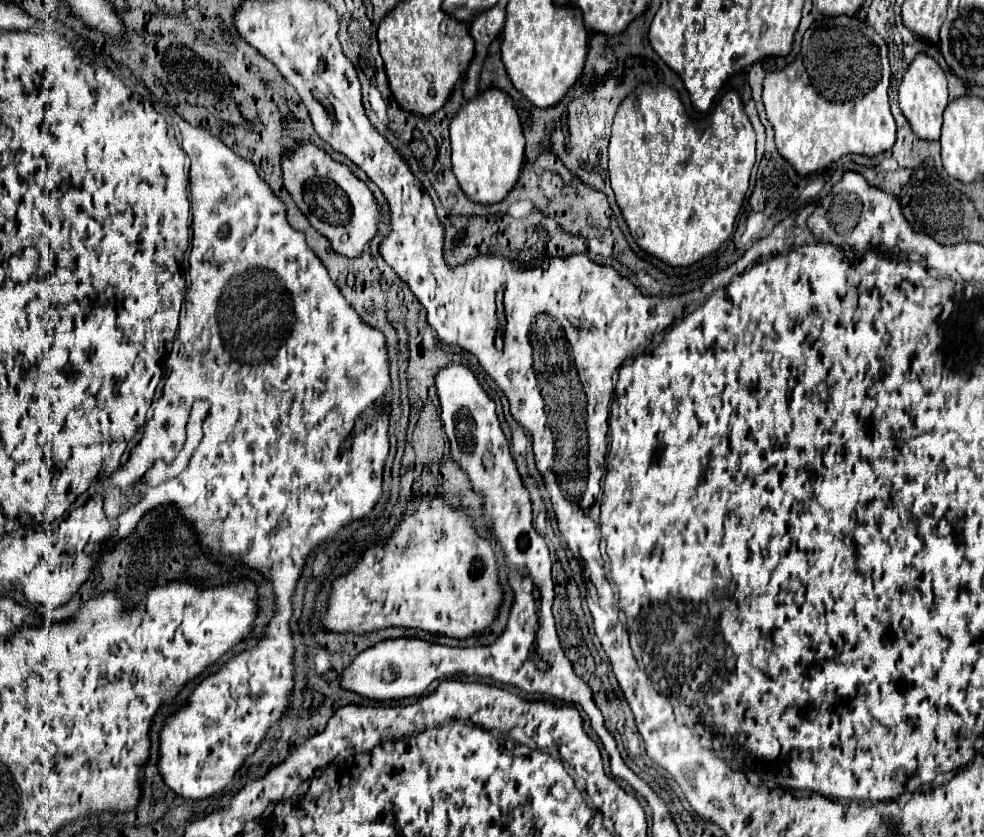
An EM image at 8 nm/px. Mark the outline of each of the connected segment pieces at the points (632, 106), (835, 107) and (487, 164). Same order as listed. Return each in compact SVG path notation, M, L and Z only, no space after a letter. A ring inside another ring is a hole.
M640 85L616 111L608 157L608 175L616 203L638 247L672 267L688 267L714 253L732 235L736 215L748 191L748 179L756 157L756 135L734 91L726 91L718 99L702 127L684 113L674 89L664 85Z
M824 17L820 21L816 21L804 35L804 41L802 41L802 55L798 55L798 59L776 71L776 73L770 73L766 79L764 79L764 107L766 107L766 113L768 113L768 121L772 123L774 131L776 131L776 147L778 147L778 153L800 173L800 175L810 175L814 171L822 171L826 169L830 163L838 161L842 155L850 155L850 153L858 153L858 155L878 155L878 153L884 153L888 149L892 149L894 141L896 141L896 123L894 123L894 117L890 113L890 105L888 105L888 85L890 85L890 65L888 65L888 47L884 43L884 39L864 21L856 19L856 17Z
M502 91L468 101L450 123L454 175L464 193L482 205L500 203L518 183L524 167L524 133L512 99Z

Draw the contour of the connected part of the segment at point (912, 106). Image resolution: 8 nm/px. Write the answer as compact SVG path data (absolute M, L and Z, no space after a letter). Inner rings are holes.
M916 55L916 59L910 63L910 67L898 87L898 103L900 103L902 115L908 119L910 127L918 139L924 139L924 141L940 139L942 113L948 105L948 87L946 87L944 71L932 57Z

